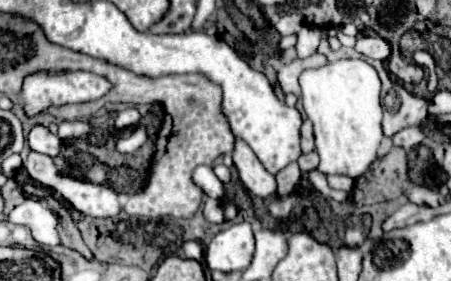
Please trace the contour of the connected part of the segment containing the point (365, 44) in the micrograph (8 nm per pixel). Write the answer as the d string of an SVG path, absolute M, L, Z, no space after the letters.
M360 37L356 43L356 51L360 51L366 57L386 61L390 57L390 43L382 37Z

